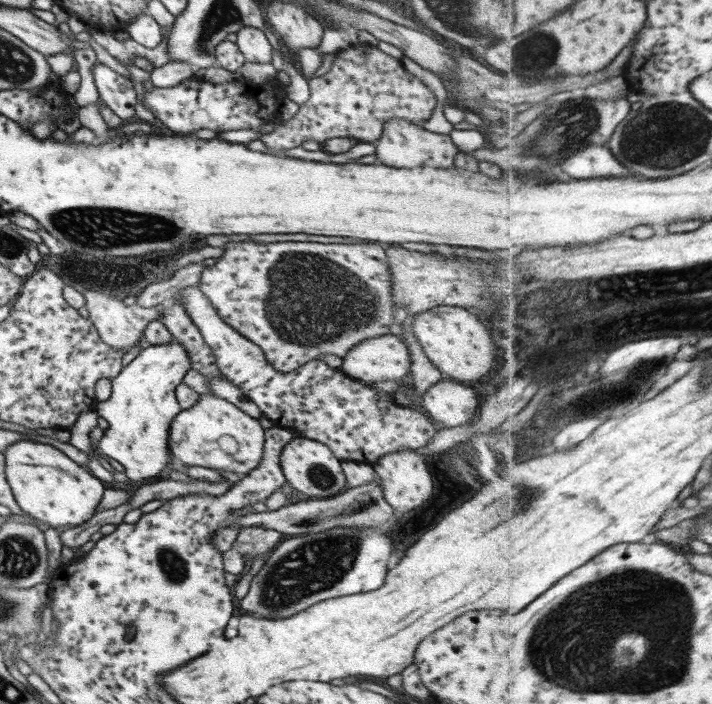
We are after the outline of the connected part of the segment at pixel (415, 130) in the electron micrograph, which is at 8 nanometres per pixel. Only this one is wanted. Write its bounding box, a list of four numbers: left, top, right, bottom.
[374,118,460,168]

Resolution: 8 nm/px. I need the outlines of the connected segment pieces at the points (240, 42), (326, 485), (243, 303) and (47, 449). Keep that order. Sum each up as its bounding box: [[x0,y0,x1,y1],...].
[[235,27,273,63],[280,437,347,498],[198,240,395,371],[3,440,106,532]]

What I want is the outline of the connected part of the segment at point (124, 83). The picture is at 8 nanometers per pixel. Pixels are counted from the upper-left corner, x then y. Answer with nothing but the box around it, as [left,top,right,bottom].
[91,62,136,120]

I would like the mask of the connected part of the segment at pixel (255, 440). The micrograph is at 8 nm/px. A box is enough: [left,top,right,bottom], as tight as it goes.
[169,394,265,476]

